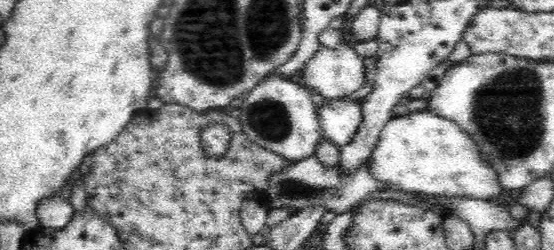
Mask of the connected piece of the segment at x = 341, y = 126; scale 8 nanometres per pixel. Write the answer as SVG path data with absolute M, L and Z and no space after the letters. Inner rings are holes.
M325 98L321 108L317 109L321 138L339 147L352 142L359 126L363 124L360 102L348 98Z

